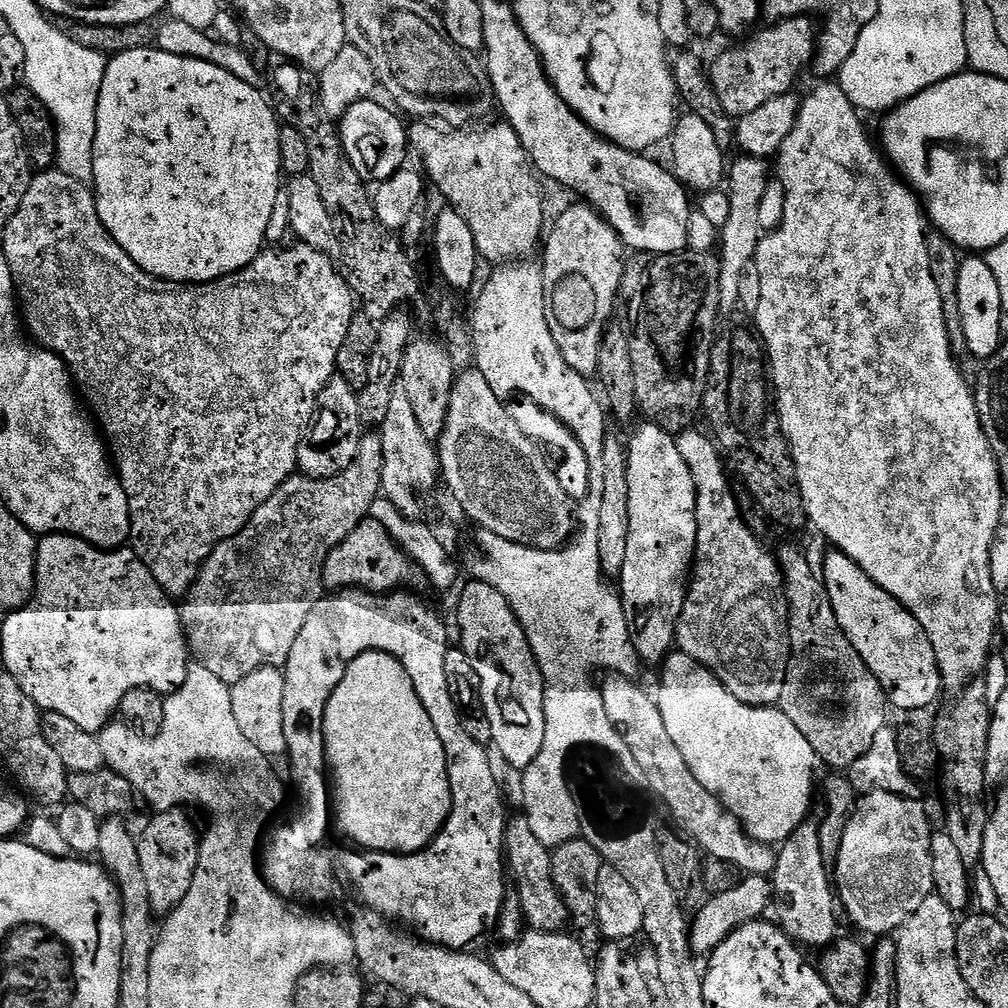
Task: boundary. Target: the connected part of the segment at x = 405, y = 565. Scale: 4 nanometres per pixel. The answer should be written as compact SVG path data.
M367 519L341 544L334 546L334 550L330 550L324 563L324 586L328 590L360 589L373 594L387 594L408 585L406 583L414 572L416 574L411 557L392 540L378 521Z

